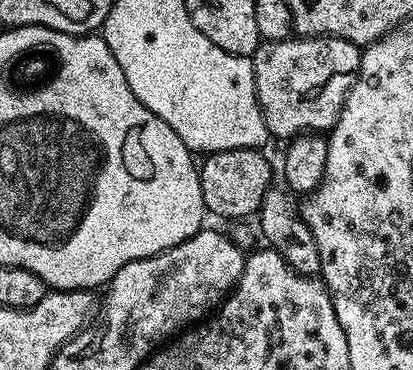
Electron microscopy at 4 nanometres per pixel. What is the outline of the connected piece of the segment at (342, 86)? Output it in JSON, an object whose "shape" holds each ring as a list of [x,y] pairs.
{"shape":[[[298,37],[284,41],[267,41],[253,53],[255,91],[270,138],[292,139],[303,133],[320,133],[332,130],[341,117],[341,108],[361,72],[362,46],[338,37]]]}

